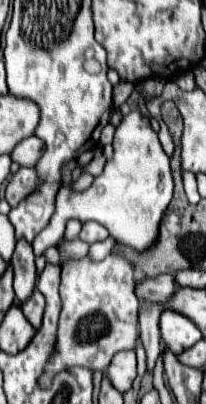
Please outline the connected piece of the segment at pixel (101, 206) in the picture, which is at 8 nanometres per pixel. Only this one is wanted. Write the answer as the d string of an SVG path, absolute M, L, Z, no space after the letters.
M131 112L123 116L117 126L113 138L113 158L107 160L103 172L93 180L93 184L83 192L77 192L71 186L61 186L49 226L33 240L35 256L41 256L47 248L59 244L65 224L71 218L77 218L79 222L95 220L103 224L115 240L143 252L153 246L159 232L159 222L171 202L171 196L173 176L169 170L169 156L163 152L149 118L141 112Z

